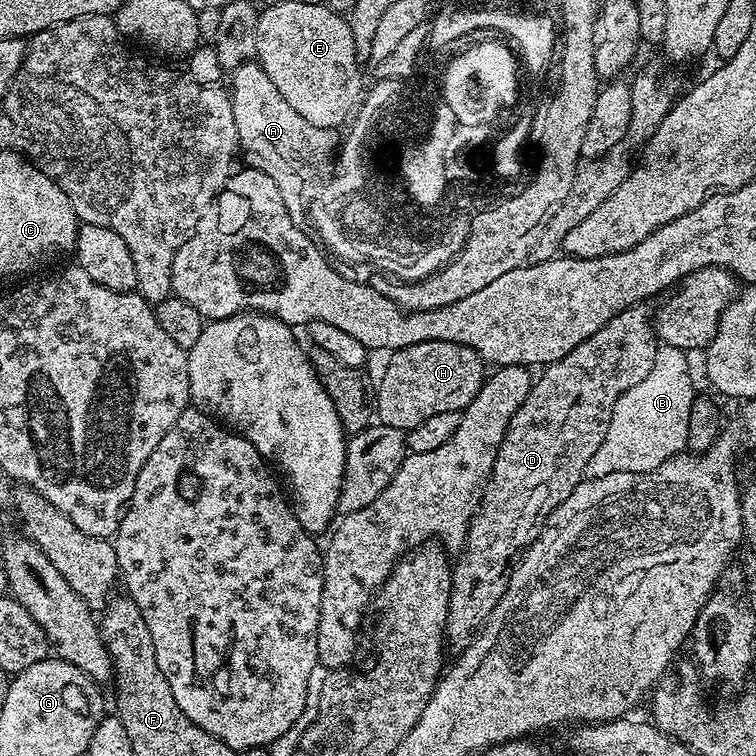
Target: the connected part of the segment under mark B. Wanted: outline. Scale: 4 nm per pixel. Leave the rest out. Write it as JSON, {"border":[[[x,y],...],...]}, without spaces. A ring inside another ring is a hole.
{"border":[[[669,344],[657,347],[650,374],[618,398],[610,418],[610,430],[606,430],[602,446],[598,446],[594,458],[590,458],[586,477],[602,478],[619,472],[653,472],[670,457],[687,449],[690,406],[698,395],[697,389],[692,389],[692,368],[688,365],[688,356],[685,349]]]}

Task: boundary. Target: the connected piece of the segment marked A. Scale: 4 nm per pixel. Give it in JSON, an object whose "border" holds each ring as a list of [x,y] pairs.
{"border":[[[248,61],[242,66],[233,69],[232,88],[232,109],[234,110],[235,128],[238,130],[239,151],[242,153],[243,163],[250,168],[262,170],[262,174],[272,174],[274,186],[278,186],[278,194],[282,194],[282,202],[286,202],[286,210],[300,227],[311,227],[311,218],[307,210],[314,202],[312,196],[315,192],[324,192],[329,187],[329,179],[333,175],[334,165],[337,163],[338,139],[337,133],[330,128],[313,126],[306,122],[282,94],[278,94],[278,86],[270,80],[263,67],[258,62]]]}

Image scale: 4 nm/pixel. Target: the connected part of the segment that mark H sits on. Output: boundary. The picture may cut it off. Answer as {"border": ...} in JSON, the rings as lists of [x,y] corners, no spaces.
{"border":[[[418,342],[414,346],[406,346],[405,348],[397,348],[387,357],[383,372],[379,373],[378,380],[380,385],[374,388],[374,412],[378,417],[379,423],[386,426],[394,426],[411,430],[414,426],[422,426],[422,422],[426,422],[426,418],[434,418],[434,414],[442,414],[449,410],[463,409],[478,394],[480,387],[484,385],[486,379],[486,362],[477,354],[470,346],[462,346],[458,342]]]}

